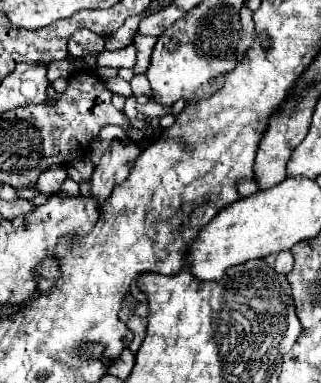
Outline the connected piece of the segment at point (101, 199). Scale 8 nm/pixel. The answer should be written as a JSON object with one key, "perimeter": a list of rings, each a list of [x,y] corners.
{"perimeter":[[[121,140],[111,142],[99,166],[95,166],[95,172],[91,178],[91,198],[97,202],[99,208],[103,208],[115,182],[123,182],[123,178],[127,178],[131,162],[137,156],[139,156],[139,148],[135,144],[127,146]]]}

